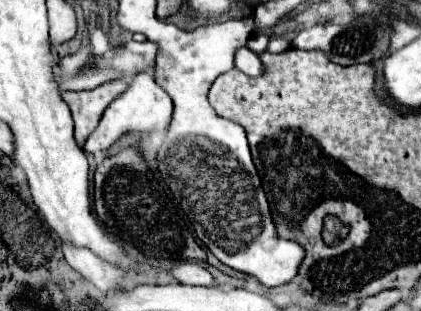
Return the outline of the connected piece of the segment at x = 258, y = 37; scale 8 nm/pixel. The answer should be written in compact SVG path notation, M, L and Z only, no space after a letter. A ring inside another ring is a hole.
M258 33L251 36L246 44L249 50L253 52L257 52L257 54L261 54L261 52L265 52L267 46L269 44L270 37L264 34Z

